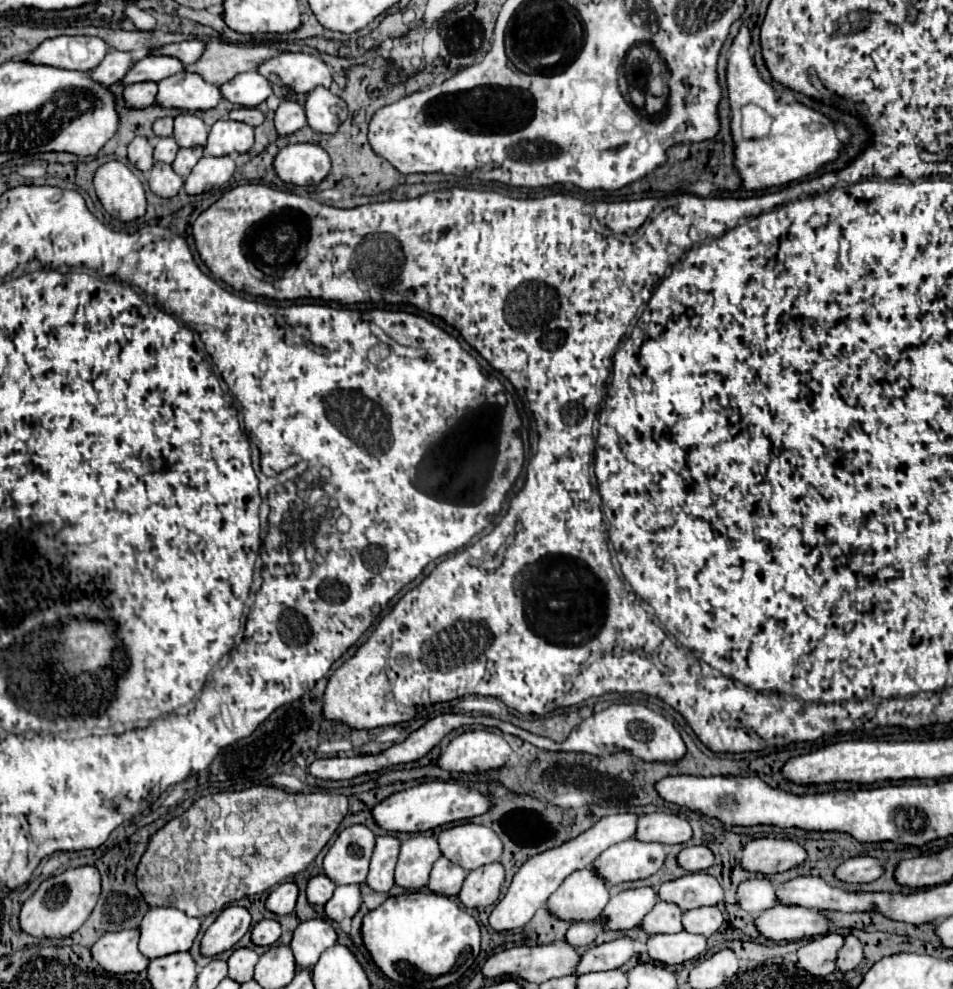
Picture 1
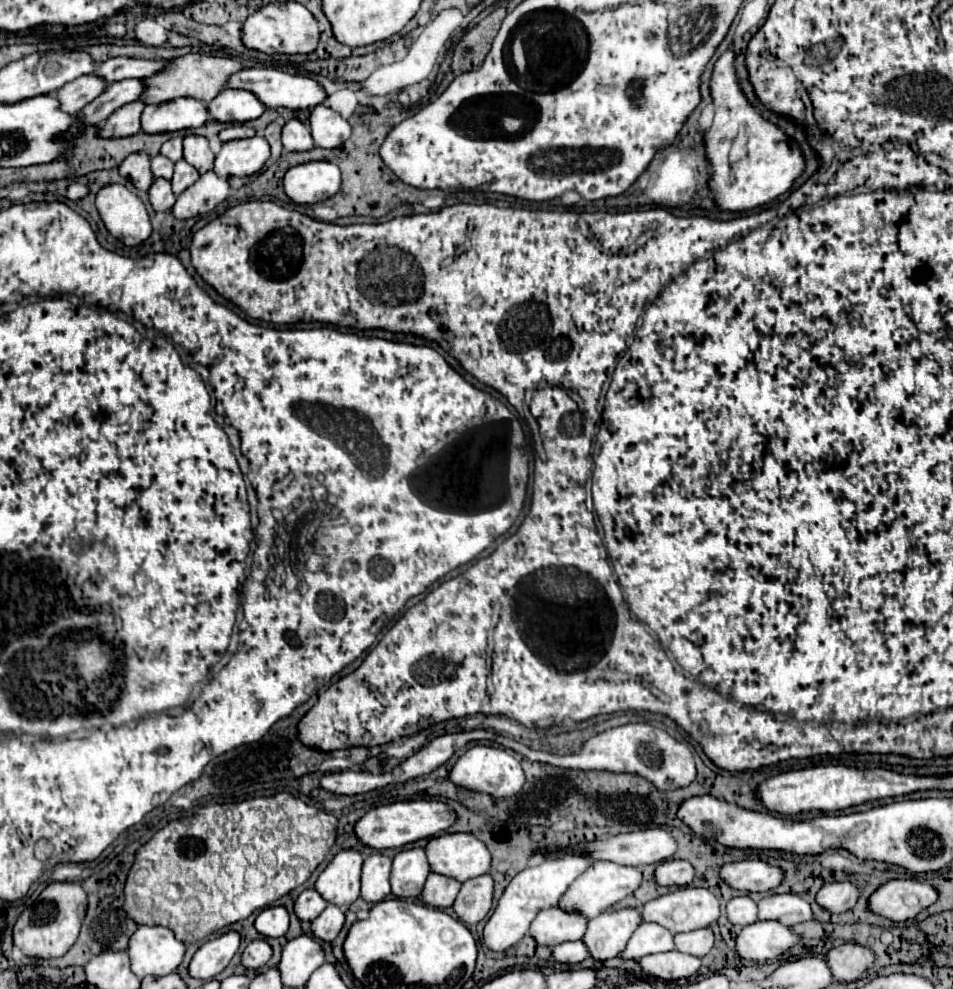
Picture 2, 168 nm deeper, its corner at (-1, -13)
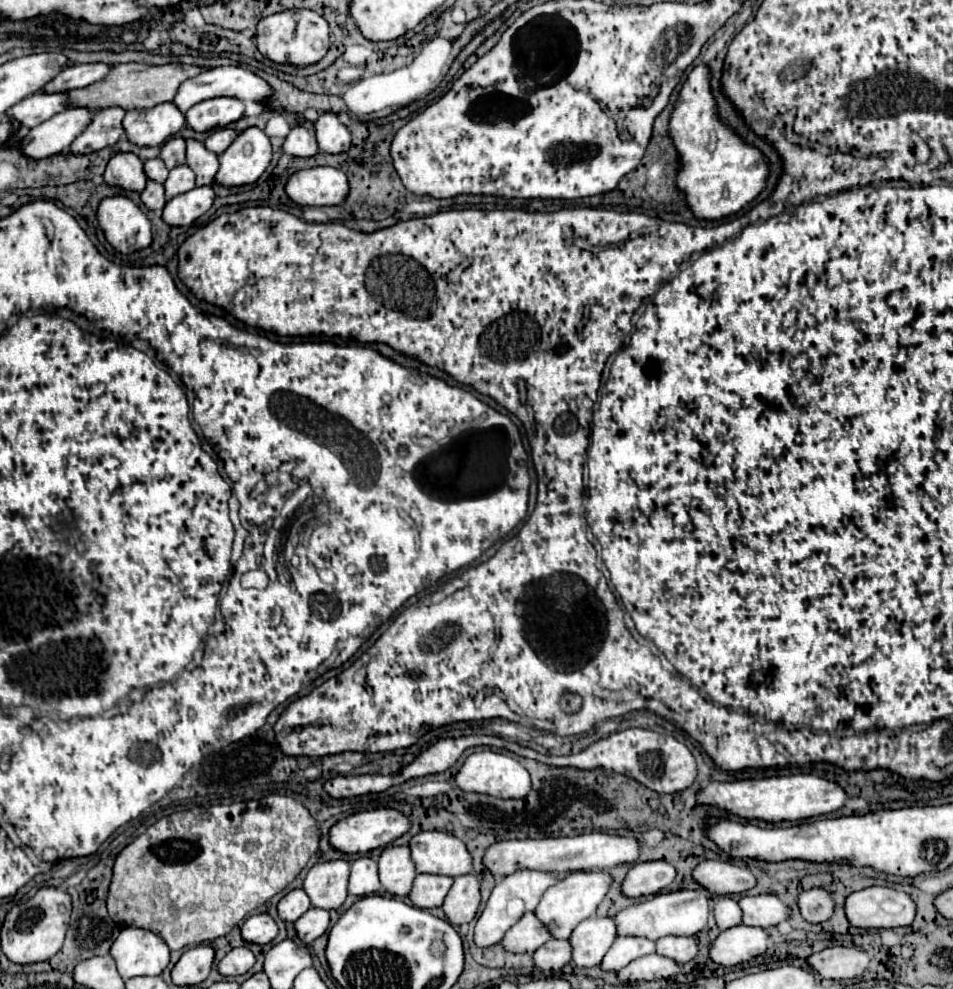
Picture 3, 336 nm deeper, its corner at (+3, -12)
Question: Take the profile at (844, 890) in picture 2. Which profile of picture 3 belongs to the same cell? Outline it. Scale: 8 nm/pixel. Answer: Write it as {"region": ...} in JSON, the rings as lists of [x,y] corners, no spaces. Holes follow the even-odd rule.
{"region":[[[809,889],[801,893],[797,905],[807,923],[821,923],[833,915],[833,899],[825,889]]]}

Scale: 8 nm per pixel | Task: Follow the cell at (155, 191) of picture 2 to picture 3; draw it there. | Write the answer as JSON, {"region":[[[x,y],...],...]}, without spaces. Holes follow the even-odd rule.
{"region":[[[147,181],[147,187],[141,191],[141,201],[147,209],[151,211],[161,211],[167,203],[165,199],[165,189],[161,183],[155,183],[155,181]]]}

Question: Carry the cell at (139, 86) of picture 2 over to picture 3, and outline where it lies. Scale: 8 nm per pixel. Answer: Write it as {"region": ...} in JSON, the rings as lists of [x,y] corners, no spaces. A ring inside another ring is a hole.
{"region":[[[65,109],[31,129],[21,139],[19,151],[29,159],[59,155],[89,125],[91,115],[93,113],[87,109]]]}

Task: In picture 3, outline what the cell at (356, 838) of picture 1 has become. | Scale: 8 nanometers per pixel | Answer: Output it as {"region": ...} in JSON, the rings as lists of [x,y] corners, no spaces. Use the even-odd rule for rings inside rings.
{"region":[[[325,861],[317,863],[309,869],[303,889],[311,899],[313,907],[319,909],[339,909],[347,897],[347,877],[349,863],[347,861]]]}

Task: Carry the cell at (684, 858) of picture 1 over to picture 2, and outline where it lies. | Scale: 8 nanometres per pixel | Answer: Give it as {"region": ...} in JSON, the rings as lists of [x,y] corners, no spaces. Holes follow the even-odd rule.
{"region":[[[669,860],[657,866],[655,880],[661,886],[687,886],[695,880],[695,868],[685,860]]]}

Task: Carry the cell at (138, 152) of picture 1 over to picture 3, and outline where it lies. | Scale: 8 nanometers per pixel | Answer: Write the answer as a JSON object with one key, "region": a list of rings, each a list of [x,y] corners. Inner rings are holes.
{"region":[[[115,153],[115,157],[111,157],[111,161],[107,163],[103,181],[111,187],[121,187],[125,191],[141,193],[147,183],[143,161],[133,153]]]}

